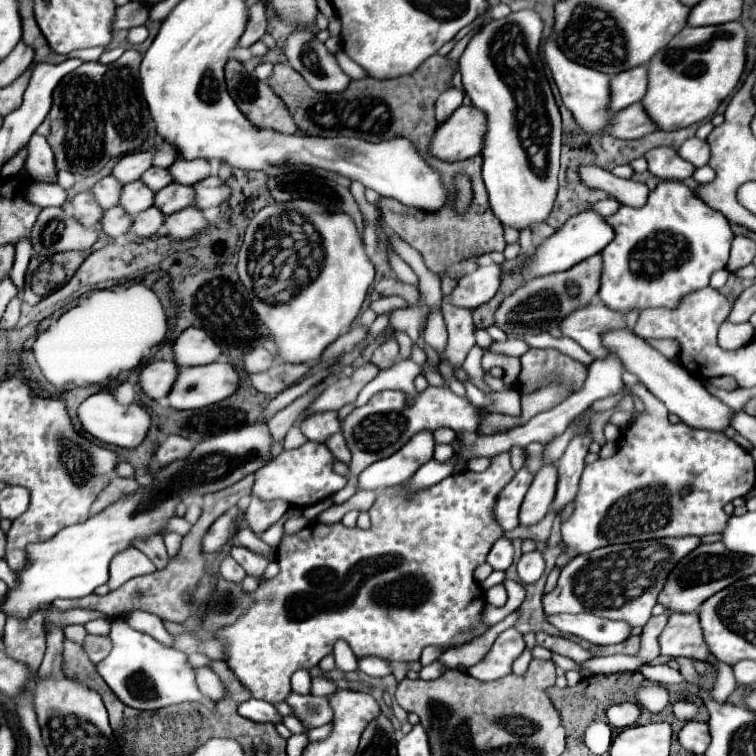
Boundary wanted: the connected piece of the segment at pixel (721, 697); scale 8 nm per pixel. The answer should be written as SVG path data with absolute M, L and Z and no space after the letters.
M718 662L716 668L718 668L720 674L718 674L718 682L712 690L712 700L722 704L736 690L736 680L734 680L734 674L732 674L732 666L728 666L724 662Z

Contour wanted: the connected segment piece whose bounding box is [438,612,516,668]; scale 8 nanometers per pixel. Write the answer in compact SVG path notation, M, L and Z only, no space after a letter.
M516 612L510 614L510 616L506 616L502 622L494 624L492 628L488 628L482 636L478 636L478 638L466 642L466 644L448 648L444 654L440 654L438 660L442 660L442 664L448 664L448 668L460 666L460 664L466 666L466 668L470 668L470 666L474 666L474 664L490 650L490 646L492 646L492 642L496 640L496 636L498 636L504 628L512 628L514 622L516 622Z

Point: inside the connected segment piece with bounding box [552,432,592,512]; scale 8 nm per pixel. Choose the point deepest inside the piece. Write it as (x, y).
(570, 466)

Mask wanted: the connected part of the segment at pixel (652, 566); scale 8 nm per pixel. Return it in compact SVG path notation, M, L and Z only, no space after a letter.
M662 538L652 542L632 542L632 544L612 544L588 554L578 554L560 572L558 584L552 592L544 594L544 612L554 614L578 614L592 612L602 618L626 620L632 626L644 626L656 604L660 586L668 572L696 546L700 538Z

